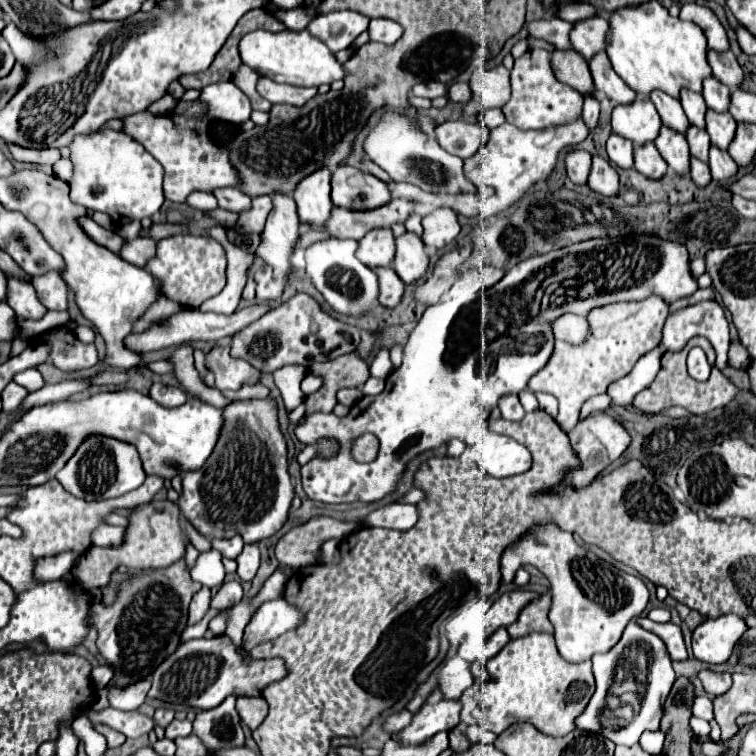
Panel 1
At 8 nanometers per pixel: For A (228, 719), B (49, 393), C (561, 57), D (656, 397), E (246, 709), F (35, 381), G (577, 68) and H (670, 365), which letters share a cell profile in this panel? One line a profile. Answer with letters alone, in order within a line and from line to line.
A
B
C G
D H
E
F

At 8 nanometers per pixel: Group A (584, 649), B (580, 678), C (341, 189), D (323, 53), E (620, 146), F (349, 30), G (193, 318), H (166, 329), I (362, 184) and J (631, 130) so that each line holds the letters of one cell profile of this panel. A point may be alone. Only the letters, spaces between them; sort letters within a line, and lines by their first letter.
A
B
C I
D
E
F
G H
J

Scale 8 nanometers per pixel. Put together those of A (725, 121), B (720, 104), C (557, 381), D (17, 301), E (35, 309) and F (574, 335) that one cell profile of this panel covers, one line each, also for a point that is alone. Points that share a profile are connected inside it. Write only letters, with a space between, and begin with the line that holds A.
A
B
C
D E
F

